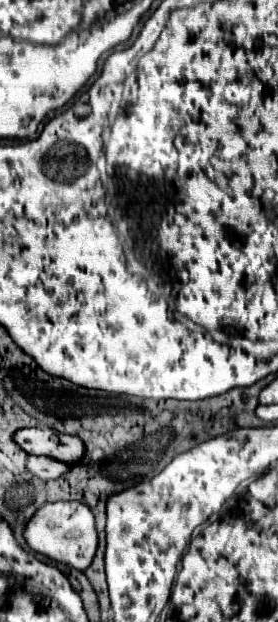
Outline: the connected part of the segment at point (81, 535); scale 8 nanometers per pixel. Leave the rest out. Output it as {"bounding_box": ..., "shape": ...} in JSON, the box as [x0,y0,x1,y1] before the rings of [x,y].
{"bounding_box":[23,501,97,571],"shape":[[[57,501],[41,505],[39,511],[35,511],[33,517],[27,521],[23,537],[33,551],[81,571],[91,565],[91,559],[97,551],[95,517],[89,507],[79,501]]]}

